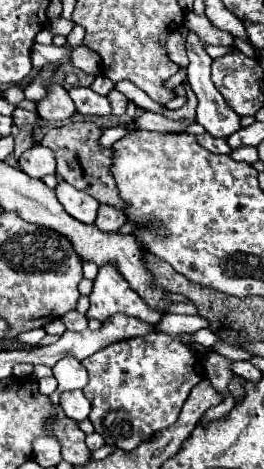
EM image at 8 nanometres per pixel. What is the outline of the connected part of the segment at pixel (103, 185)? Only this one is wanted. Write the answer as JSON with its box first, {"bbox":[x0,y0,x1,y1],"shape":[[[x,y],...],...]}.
{"bbox":[41,119,123,208],"shape":[[[70,119],[61,128],[51,128],[41,138],[41,144],[55,152],[57,174],[61,174],[65,182],[75,186],[77,190],[83,190],[83,192],[91,194],[101,204],[123,208],[123,200],[119,200],[115,180],[113,180],[111,172],[109,172],[109,168],[111,168],[111,152],[113,150],[111,148],[101,148],[97,144],[101,134],[103,134],[103,130],[93,120],[73,122]]]}

